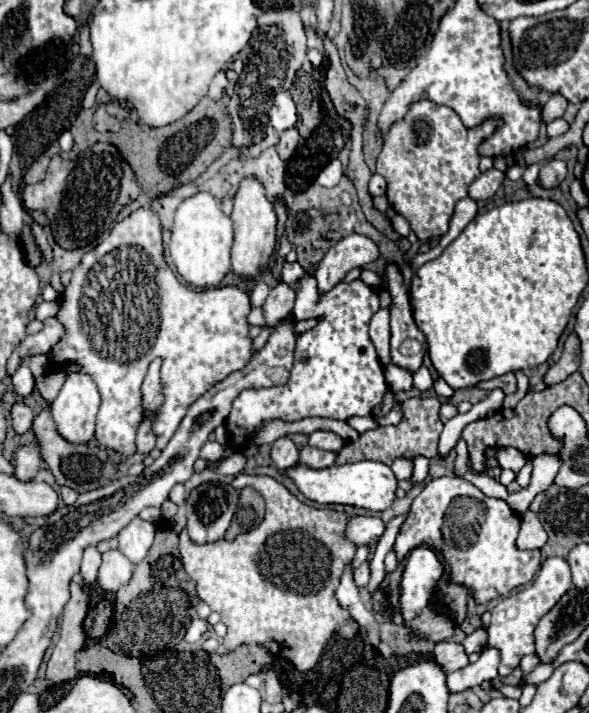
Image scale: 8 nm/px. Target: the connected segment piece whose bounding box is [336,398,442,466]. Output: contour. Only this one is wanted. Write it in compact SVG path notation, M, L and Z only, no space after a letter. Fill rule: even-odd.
M410 398L402 402L404 418L398 426L380 426L376 430L360 434L356 442L346 442L344 448L338 452L336 464L348 464L348 462L358 462L358 460L378 460L386 466L390 466L396 458L416 458L416 456L426 456L434 458L436 448L438 448L438 438L442 432L442 422L438 418L440 410L440 400L438 398Z

